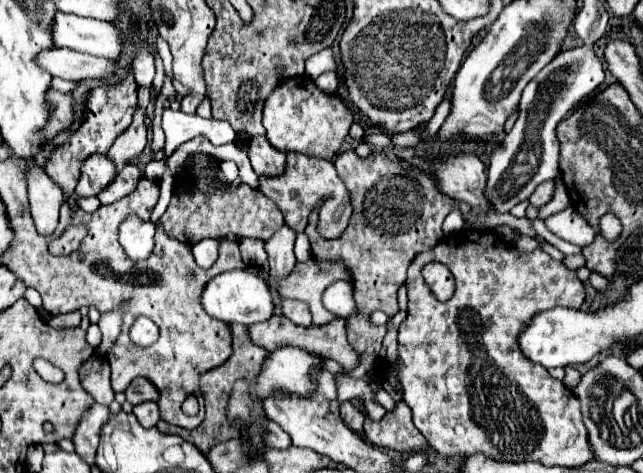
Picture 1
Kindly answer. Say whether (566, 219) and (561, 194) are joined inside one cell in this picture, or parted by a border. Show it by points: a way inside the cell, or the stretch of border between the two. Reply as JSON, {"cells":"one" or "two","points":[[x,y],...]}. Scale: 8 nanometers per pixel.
{"cells":"two","points":[[544,219],[548,218],[549,216],[552,216],[553,214],[555,214],[556,211],[564,210],[567,206],[570,205]]}

